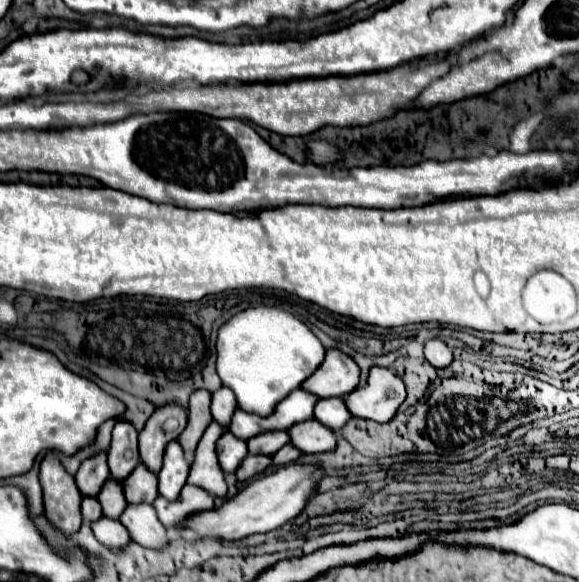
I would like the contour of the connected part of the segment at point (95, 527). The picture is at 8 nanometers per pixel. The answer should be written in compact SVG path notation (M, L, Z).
M102 515L98 521L92 521L90 527L94 537L108 549L122 549L130 543L130 535L126 527L122 527L122 523L118 523L116 519Z

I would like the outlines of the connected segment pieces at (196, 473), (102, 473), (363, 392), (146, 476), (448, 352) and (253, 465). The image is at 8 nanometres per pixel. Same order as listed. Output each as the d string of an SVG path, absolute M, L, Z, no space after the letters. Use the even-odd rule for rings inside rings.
M212 421L208 425L208 429L204 431L204 435L198 443L196 457L190 467L190 477L188 477L190 485L202 487L204 491L208 491L214 497L226 497L224 473L222 473L222 467L216 457L216 441L220 439L220 435L224 431L226 431L226 427L222 427L216 421Z
M100 451L100 453L92 455L90 459L82 461L78 473L74 475L82 495L98 495L102 483L108 477L110 477L110 469L106 463L106 451Z
M374 367L368 373L366 385L354 389L344 401L348 403L350 413L354 417L388 423L396 415L404 397L406 397L406 391L404 391L402 379L392 369ZM388 389L396 389L394 399L386 397Z
M142 463L124 479L124 495L128 503L154 503L158 495L158 479L156 475L144 467Z
M430 339L424 345L424 357L434 367L442 369L442 367L448 367L452 363L452 349L444 341L440 341L440 339Z
M248 455L236 469L236 477L238 477L238 481L248 481L248 479L264 473L270 463L272 463L272 457L268 457L268 455Z

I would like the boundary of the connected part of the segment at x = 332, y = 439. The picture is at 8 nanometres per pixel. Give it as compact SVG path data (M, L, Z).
M316 419L296 423L288 431L294 447L304 453L328 453L336 449L336 433Z

